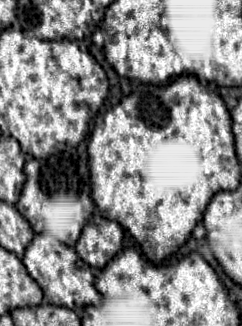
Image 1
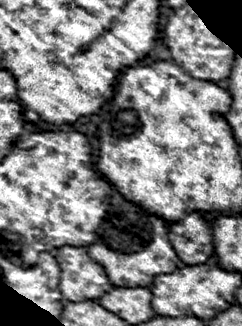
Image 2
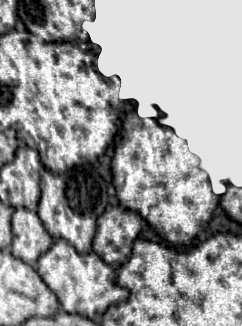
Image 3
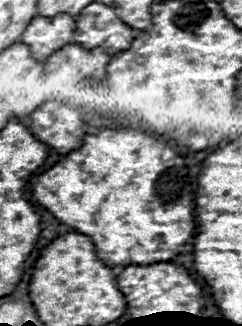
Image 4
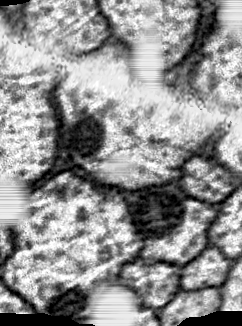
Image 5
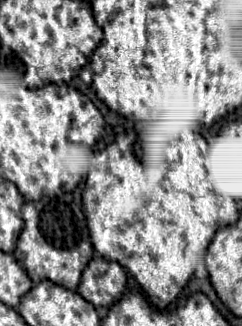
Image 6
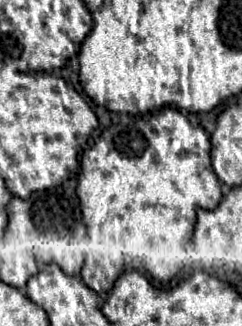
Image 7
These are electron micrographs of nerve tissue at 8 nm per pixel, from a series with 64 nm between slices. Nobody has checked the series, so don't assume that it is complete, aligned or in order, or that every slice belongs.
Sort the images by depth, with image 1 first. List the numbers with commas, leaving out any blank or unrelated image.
1, 6, 2, 7, 5, 4, 3

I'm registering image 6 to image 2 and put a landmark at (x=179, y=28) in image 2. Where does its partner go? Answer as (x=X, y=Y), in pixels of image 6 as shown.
(x=236, y=131)

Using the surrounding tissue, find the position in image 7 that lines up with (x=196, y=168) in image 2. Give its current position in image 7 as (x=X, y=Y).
(x=145, y=227)

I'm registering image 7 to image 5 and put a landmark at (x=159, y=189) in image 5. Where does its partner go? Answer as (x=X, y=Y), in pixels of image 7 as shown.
(x=80, y=216)

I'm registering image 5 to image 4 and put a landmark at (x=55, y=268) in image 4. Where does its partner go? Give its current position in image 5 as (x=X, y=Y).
(x=170, y=34)

